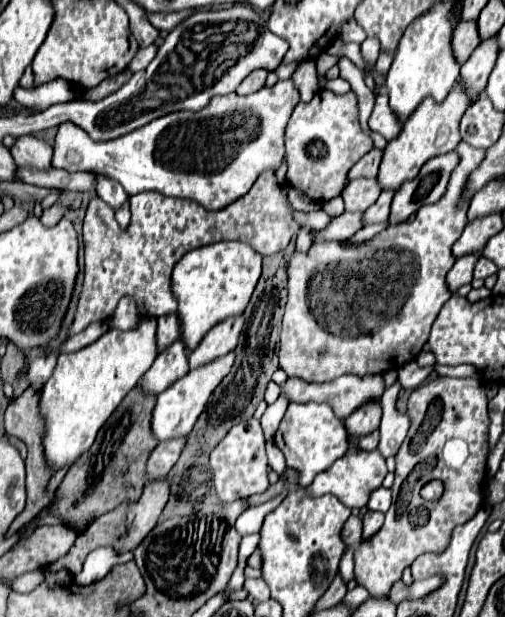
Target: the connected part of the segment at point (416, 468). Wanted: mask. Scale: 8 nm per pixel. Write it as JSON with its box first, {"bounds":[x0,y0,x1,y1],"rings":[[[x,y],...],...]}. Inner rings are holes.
{"bounds":[355,377,487,597],"rings":[[[435,377],[429,383],[417,387],[407,403],[407,415],[411,421],[423,421],[433,401],[441,401],[443,415],[439,425],[425,437],[425,441],[411,451],[411,439],[401,445],[395,455],[395,483],[393,503],[387,511],[383,527],[373,539],[363,539],[355,547],[355,581],[363,585],[373,597],[385,597],[391,585],[401,579],[405,567],[409,567],[421,553],[441,553],[449,545],[449,535],[455,525],[471,519],[483,503],[483,479],[487,457],[487,397],[483,381],[475,377]],[[441,479],[445,493],[439,501],[425,501],[419,491],[431,481]]]}

